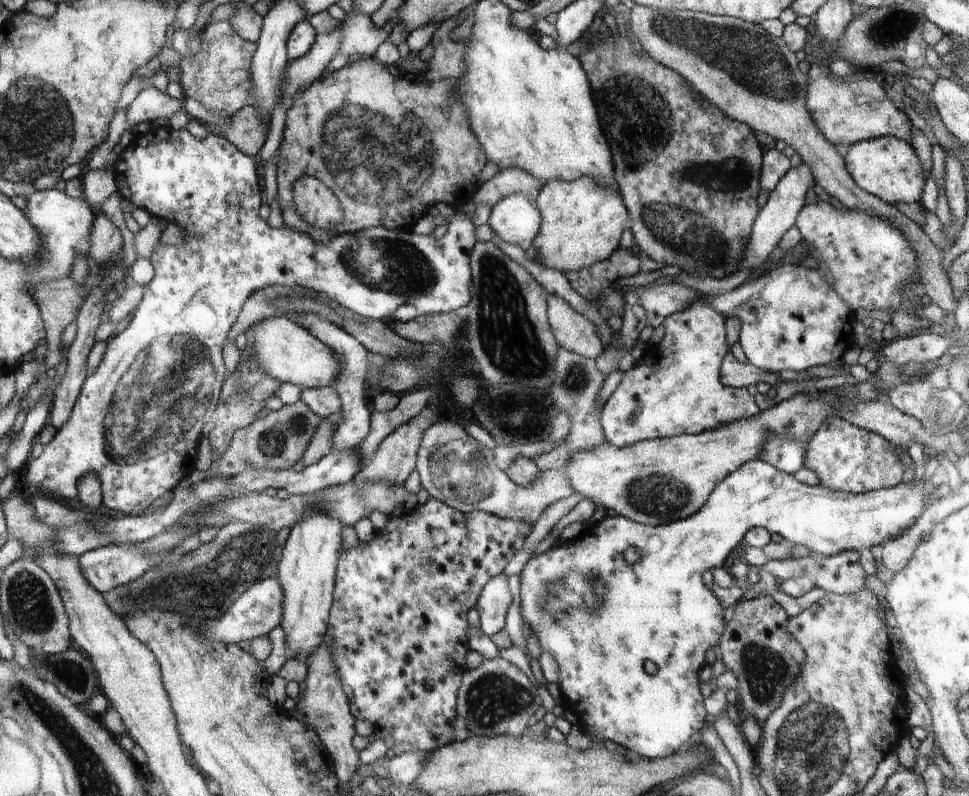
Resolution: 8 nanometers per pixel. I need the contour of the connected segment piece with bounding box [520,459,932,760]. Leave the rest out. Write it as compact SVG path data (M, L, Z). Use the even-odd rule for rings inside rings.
M753 459L745 463L739 471L732 472L711 493L707 504L704 504L699 512L696 512L693 516L688 516L687 519L664 525L646 525L627 520L618 515L615 518L606 516L601 522L592 525L590 530L582 537L570 541L558 540L550 550L532 556L522 572L520 572L520 612L523 615L527 615L530 630L536 633L542 652L549 653L558 665L558 672L560 672L558 685L564 695L563 709L564 711L571 711L577 717L576 724L573 726L580 728L580 732L589 738L592 746L603 746L604 740L610 740L624 747L628 752L635 753L640 758L648 760L670 758L670 756L674 756L678 752L687 750L690 738L696 732L701 732L704 728L704 720L706 720L706 710L704 710L702 694L700 694L700 686L698 686L698 670L702 666L707 665L706 652L708 652L709 648L717 646L717 643L723 638L723 632L727 626L724 621L725 609L721 605L722 603L714 596L712 590L708 590L708 587L704 584L704 576L708 576L708 571L728 564L728 556L732 556L732 552L736 552L738 544L744 544L747 533L755 527L766 528L770 533L779 534L789 544L806 548L809 553L814 555L829 556L852 550L861 552L866 548L871 550L873 547L883 546L889 540L896 539L897 536L902 534L902 531L909 529L923 515L923 511L929 501L931 501L927 497L927 491L924 488L932 492L931 486L926 480L922 480L918 484L901 483L890 489L879 489L866 493L835 492L824 488L824 486L808 486L808 484L796 480L796 476L780 471L774 465L767 464L766 461ZM628 548L636 548L641 554L640 559L633 564L627 563L624 559L624 553ZM600 586L604 586L604 592L602 592L604 594L604 602L602 602L604 608L600 608L596 612L596 610L592 610L588 606L596 606L596 602L600 602L598 600ZM646 660L652 660L656 665L655 674L647 674L642 668Z

